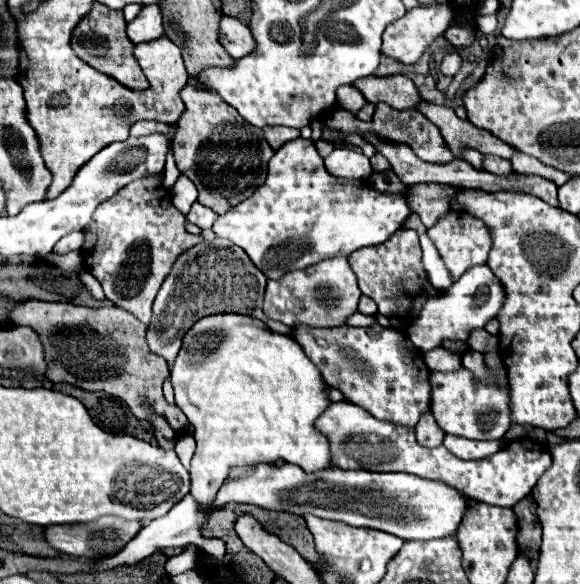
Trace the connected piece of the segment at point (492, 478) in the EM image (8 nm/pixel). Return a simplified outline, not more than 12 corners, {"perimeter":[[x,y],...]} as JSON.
{"perimeter":[[348,401],[316,427],[336,467],[404,471],[514,507],[552,463],[530,437],[464,461]]}

